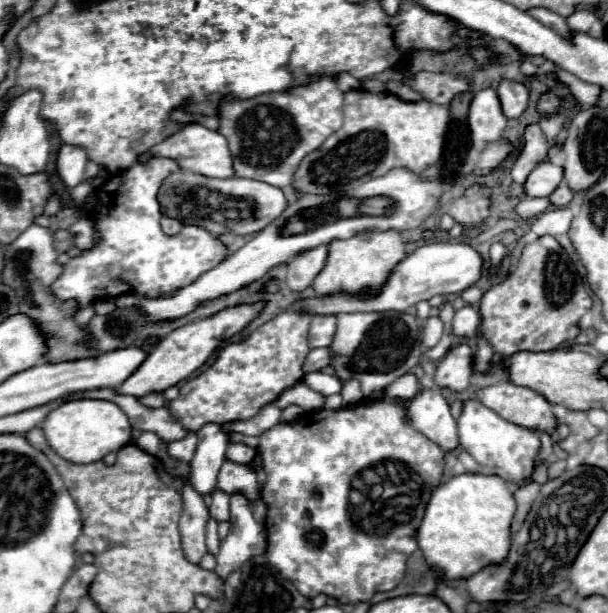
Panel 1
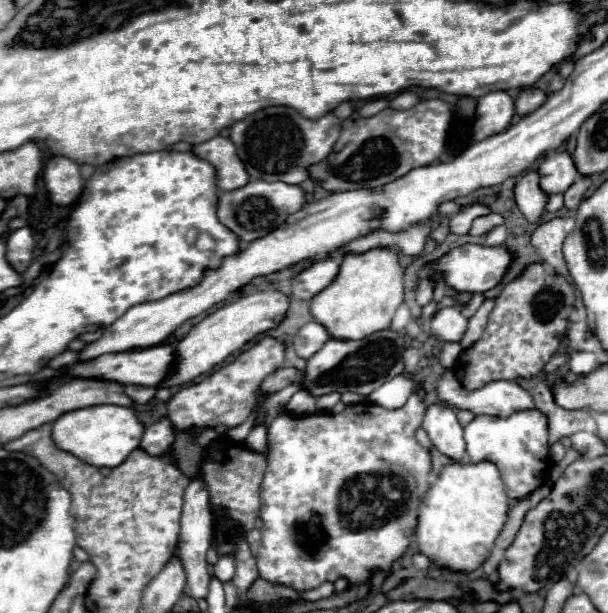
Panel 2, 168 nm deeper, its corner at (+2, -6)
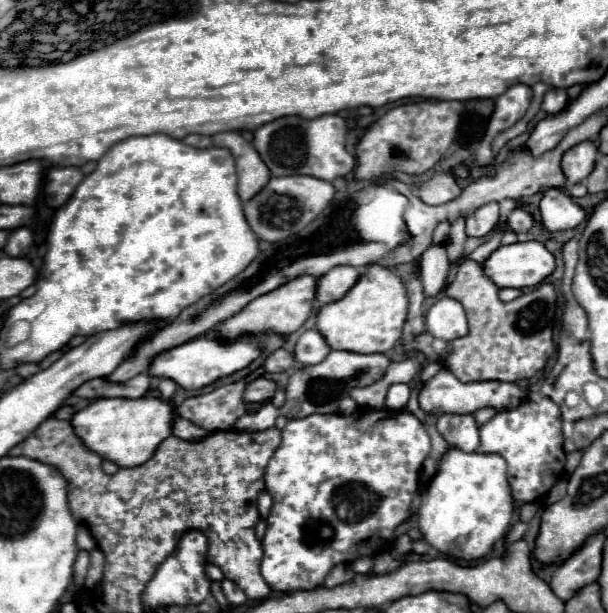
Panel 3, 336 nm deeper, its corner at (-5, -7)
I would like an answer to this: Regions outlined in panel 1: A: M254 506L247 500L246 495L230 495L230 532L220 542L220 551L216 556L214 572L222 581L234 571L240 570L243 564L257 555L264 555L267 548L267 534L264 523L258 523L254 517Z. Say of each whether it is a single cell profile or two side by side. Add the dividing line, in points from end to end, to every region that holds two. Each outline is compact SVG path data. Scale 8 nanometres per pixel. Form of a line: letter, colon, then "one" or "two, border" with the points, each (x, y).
A: one

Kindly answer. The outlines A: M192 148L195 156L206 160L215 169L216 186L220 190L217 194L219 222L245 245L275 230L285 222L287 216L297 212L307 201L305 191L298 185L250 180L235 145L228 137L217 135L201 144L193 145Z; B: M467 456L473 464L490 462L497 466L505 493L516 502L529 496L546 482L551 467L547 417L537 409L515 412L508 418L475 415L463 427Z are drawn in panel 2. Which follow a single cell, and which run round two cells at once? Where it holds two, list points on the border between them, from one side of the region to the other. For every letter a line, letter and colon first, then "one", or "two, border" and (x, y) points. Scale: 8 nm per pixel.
A: two, border (250, 181), (234, 189), (220, 191)
B: one

